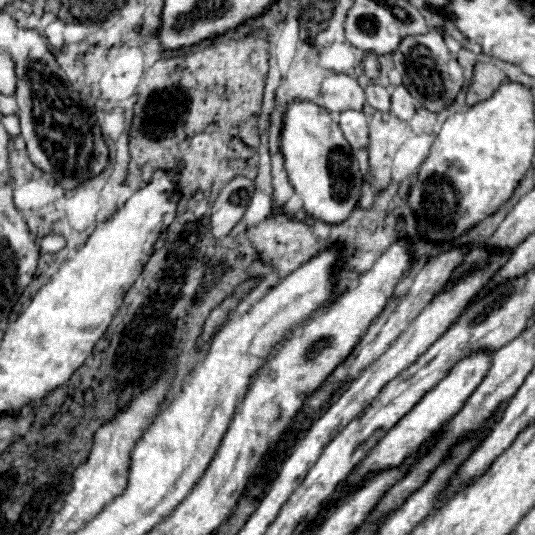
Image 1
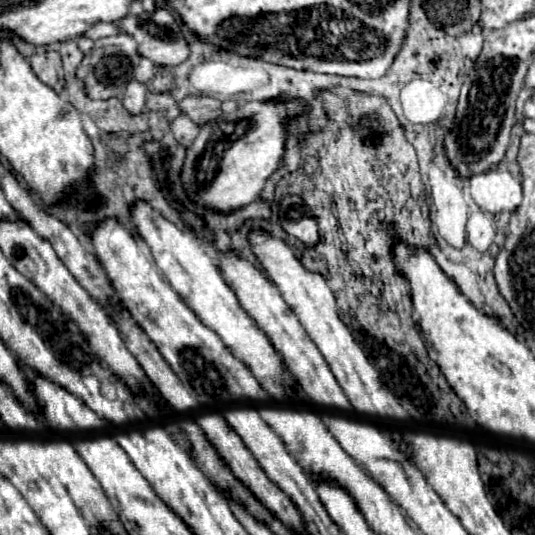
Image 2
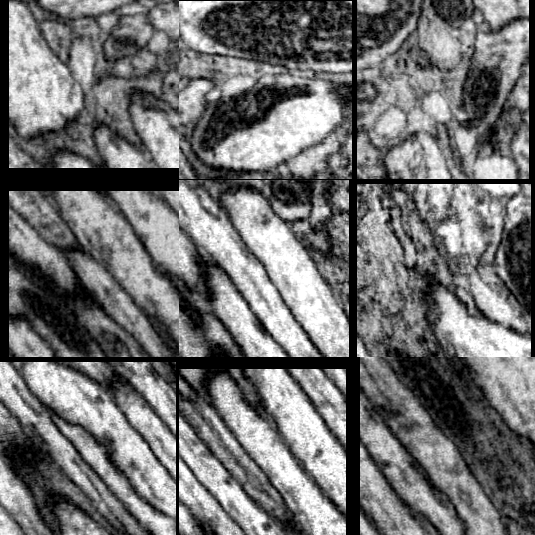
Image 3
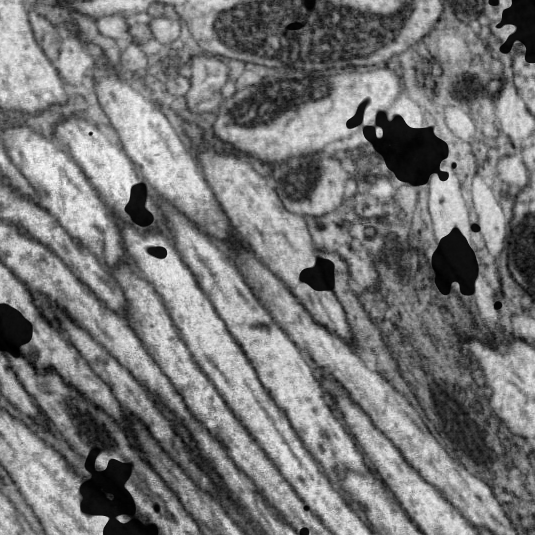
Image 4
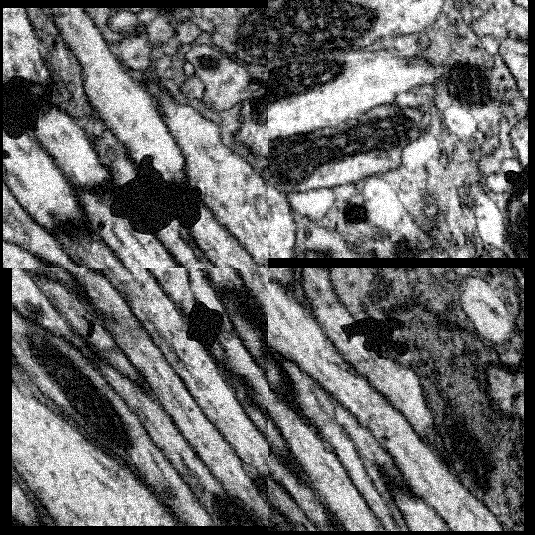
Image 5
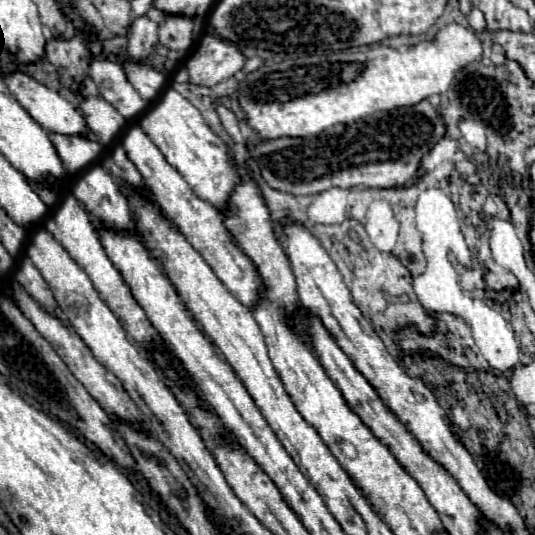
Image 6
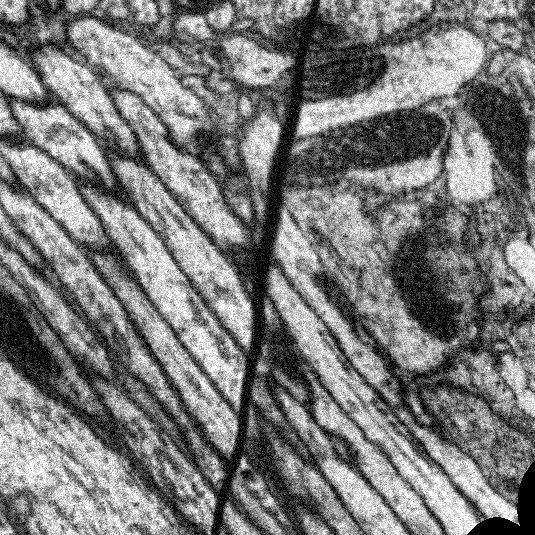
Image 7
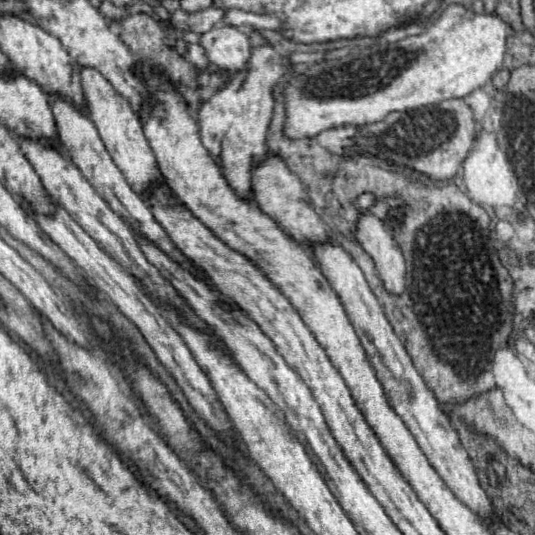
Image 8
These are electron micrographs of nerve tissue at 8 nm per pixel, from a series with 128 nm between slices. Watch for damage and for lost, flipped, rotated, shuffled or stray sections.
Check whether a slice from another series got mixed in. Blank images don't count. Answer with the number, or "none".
none

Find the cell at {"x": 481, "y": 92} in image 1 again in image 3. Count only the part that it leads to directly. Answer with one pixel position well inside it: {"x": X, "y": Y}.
{"x": 59, "y": 35}

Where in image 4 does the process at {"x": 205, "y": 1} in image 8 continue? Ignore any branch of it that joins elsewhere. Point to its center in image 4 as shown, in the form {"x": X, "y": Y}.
{"x": 165, "y": 31}

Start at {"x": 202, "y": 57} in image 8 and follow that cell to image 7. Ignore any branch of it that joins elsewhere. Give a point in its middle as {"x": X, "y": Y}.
{"x": 247, "y": 109}

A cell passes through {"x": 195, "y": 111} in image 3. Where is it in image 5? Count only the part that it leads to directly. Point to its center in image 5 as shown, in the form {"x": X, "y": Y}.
{"x": 226, "y": 80}

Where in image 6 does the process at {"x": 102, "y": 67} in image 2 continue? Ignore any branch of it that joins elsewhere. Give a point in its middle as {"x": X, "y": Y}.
{"x": 176, "y": 33}

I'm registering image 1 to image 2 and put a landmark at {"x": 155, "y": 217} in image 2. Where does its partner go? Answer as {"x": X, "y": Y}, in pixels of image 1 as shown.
{"x": 378, "y": 208}

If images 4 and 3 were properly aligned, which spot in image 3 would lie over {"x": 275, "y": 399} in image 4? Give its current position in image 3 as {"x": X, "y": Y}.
{"x": 264, "y": 411}

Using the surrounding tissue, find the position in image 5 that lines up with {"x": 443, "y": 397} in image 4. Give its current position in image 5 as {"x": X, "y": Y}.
{"x": 434, "y": 392}

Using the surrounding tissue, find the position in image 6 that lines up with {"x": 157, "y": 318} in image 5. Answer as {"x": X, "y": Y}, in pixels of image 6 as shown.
{"x": 134, "y": 315}

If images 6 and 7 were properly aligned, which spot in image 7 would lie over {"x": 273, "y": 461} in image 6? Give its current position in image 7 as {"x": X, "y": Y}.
{"x": 269, "y": 464}

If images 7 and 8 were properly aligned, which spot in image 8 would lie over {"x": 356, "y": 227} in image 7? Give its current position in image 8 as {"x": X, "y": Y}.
{"x": 380, "y": 223}

